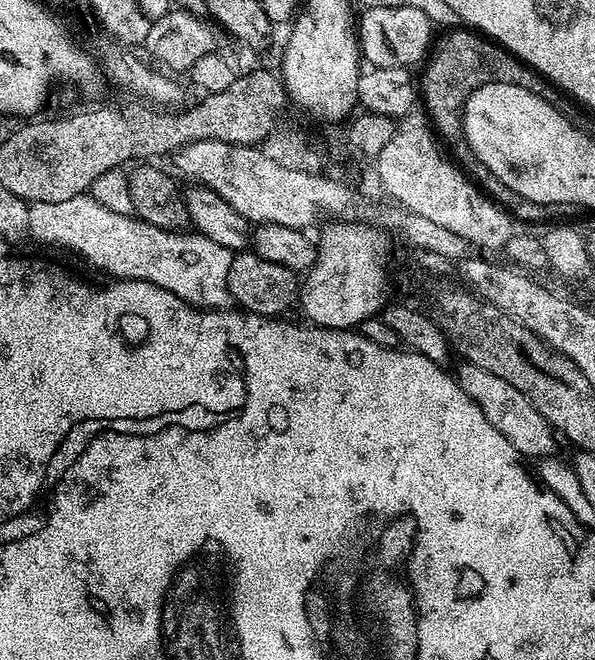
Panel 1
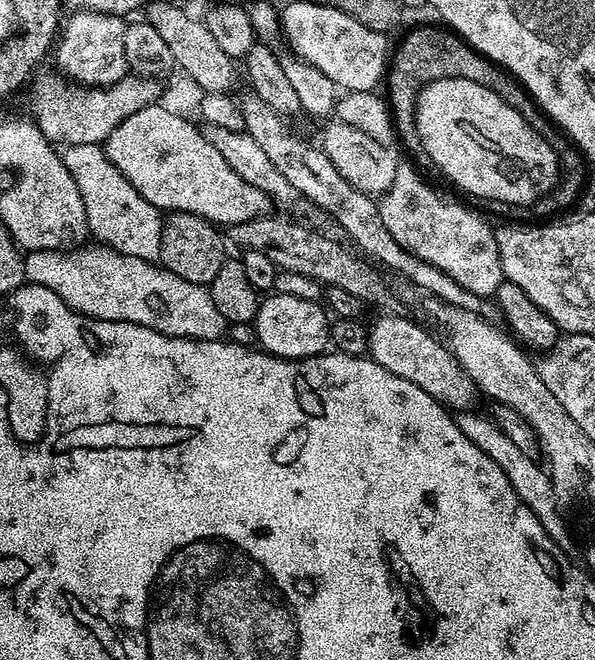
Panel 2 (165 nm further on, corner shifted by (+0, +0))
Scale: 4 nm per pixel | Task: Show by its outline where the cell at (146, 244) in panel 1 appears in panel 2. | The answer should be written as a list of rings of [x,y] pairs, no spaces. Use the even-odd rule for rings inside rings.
[[[93,243],[93,248],[77,247],[75,250],[53,250],[50,252],[30,252],[24,256],[24,278],[29,284],[41,284],[50,290],[54,290],[54,294],[58,294],[58,298],[62,298],[62,302],[66,302],[75,312],[79,312],[81,316],[87,316],[94,320],[114,320],[116,322],[126,322],[127,324],[141,324],[147,328],[153,328],[156,332],[161,332],[167,336],[185,336],[187,340],[219,340],[225,335],[226,322],[222,318],[222,314],[218,314],[218,306],[214,306],[214,298],[211,291],[205,285],[188,282],[184,278],[180,278],[178,274],[174,274],[166,267],[159,263],[143,260],[142,258],[128,257],[124,253],[120,253],[116,249],[108,247],[104,243]]]

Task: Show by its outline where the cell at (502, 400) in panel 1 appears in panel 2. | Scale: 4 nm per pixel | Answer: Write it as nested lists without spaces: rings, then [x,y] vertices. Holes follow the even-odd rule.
[[[380,314],[376,321],[371,321],[368,329],[368,352],[370,359],[378,362],[378,366],[386,366],[390,374],[398,374],[398,378],[406,378],[406,382],[414,382],[414,386],[422,386],[426,394],[430,394],[434,399],[443,402],[452,410],[468,410],[473,407],[478,389],[476,383],[462,370],[462,366],[452,357],[447,345],[441,339],[431,336],[427,332],[429,329],[423,323],[415,324],[412,320],[407,320],[404,316],[388,316],[392,314]]]

